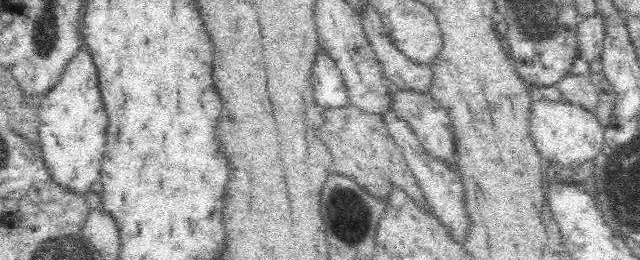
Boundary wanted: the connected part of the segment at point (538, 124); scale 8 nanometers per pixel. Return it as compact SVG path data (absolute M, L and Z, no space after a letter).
M532 102L529 133L537 155L563 170L578 171L582 164L596 158L604 148L603 126L591 112L564 102Z

